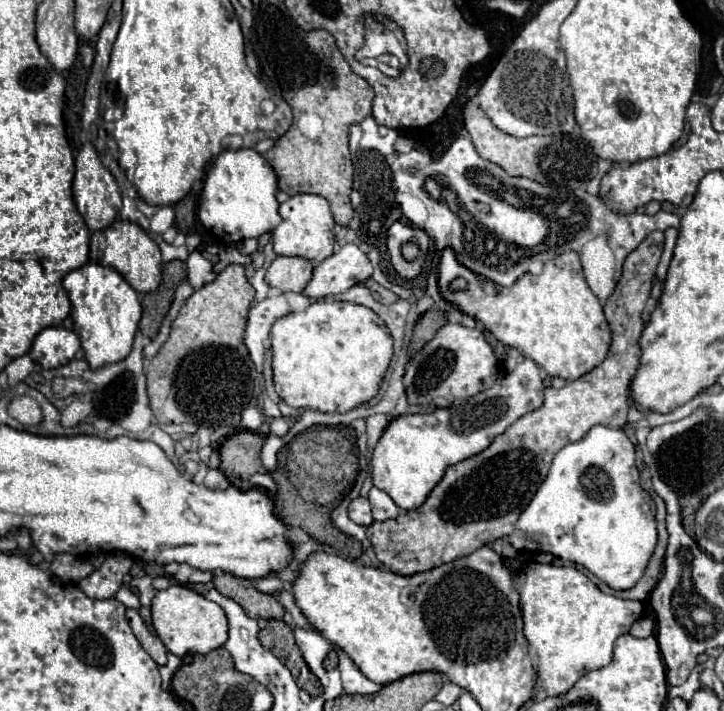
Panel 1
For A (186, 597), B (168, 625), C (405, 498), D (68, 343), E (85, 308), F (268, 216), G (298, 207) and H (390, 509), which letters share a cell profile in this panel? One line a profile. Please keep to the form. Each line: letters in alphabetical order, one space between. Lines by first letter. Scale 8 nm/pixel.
A B
C
D
E
F
G
H

